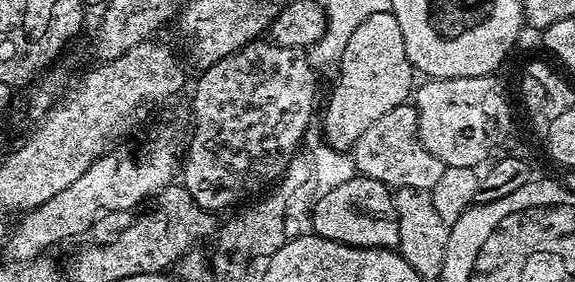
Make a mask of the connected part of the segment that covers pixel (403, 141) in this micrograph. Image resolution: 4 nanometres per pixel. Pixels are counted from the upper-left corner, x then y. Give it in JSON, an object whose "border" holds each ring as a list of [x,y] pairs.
{"border":[[[405,103],[394,107],[394,111],[386,111],[363,135],[352,144],[350,156],[357,174],[370,179],[378,179],[393,190],[422,189],[431,191],[438,179],[443,177],[445,165],[434,155],[430,155],[420,145],[418,135],[418,115],[416,106]]]}

